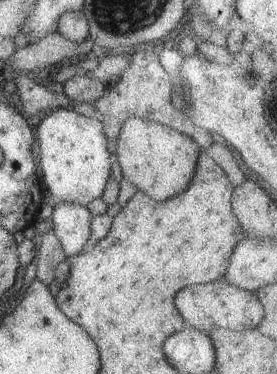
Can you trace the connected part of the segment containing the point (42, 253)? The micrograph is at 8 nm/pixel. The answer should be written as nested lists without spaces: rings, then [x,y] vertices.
[[[52,230],[42,234],[41,246],[38,250],[38,258],[36,260],[36,278],[48,286],[55,280],[54,268],[64,260],[66,260],[65,252],[62,250],[61,244]]]

